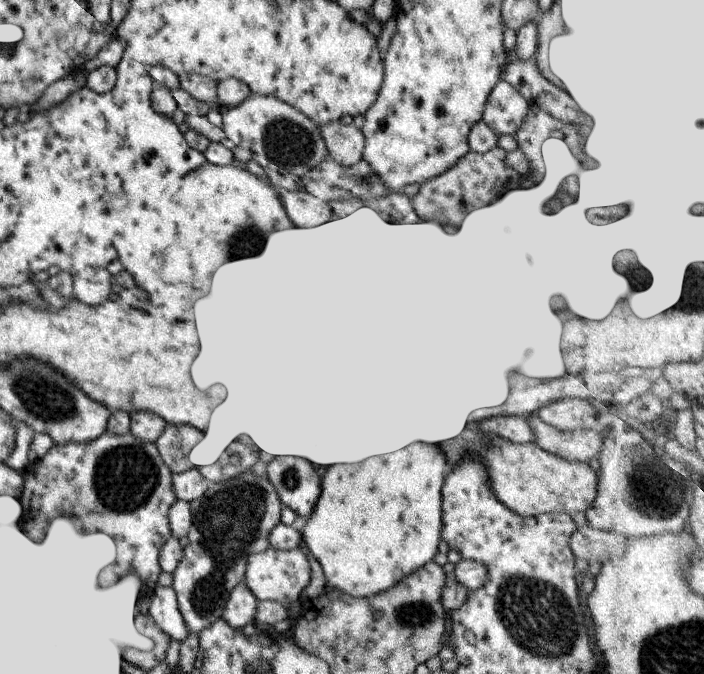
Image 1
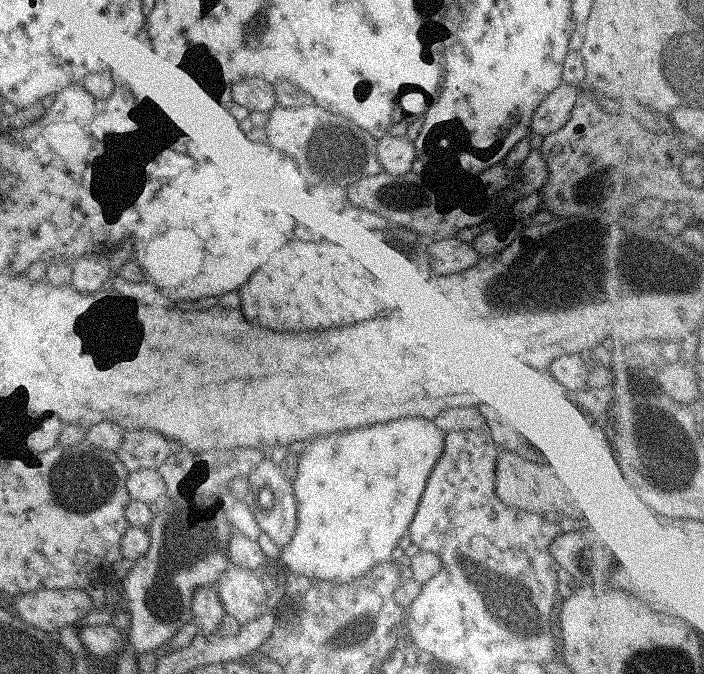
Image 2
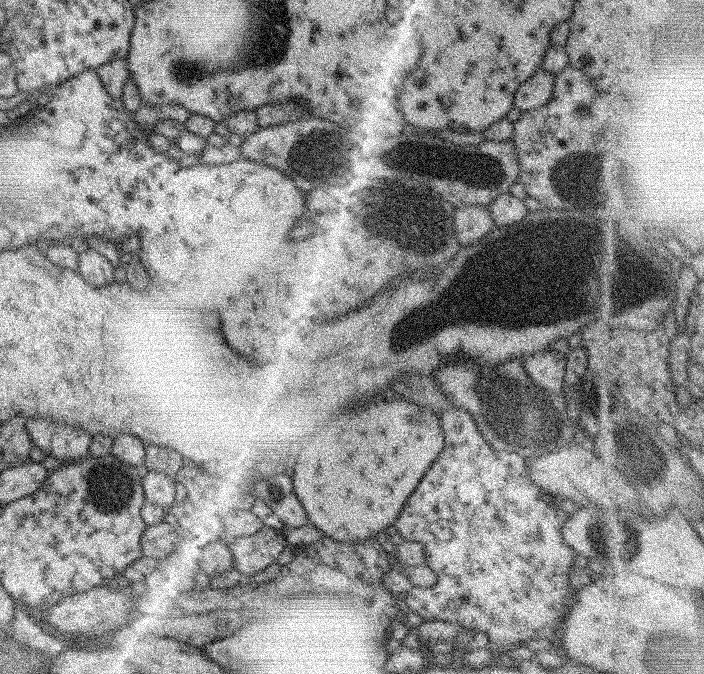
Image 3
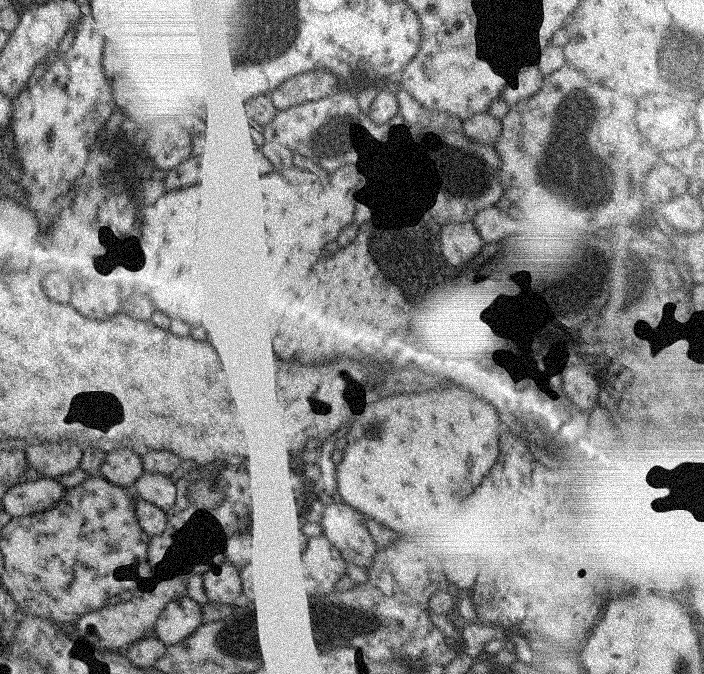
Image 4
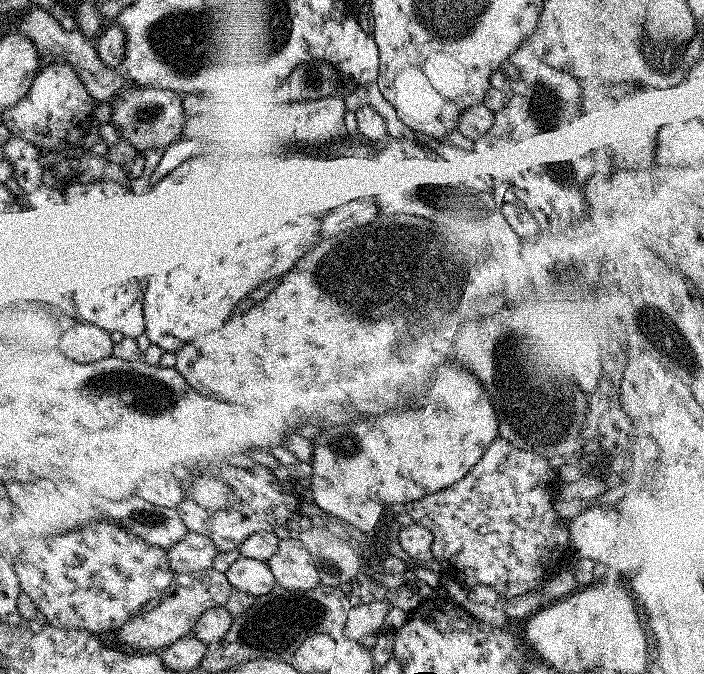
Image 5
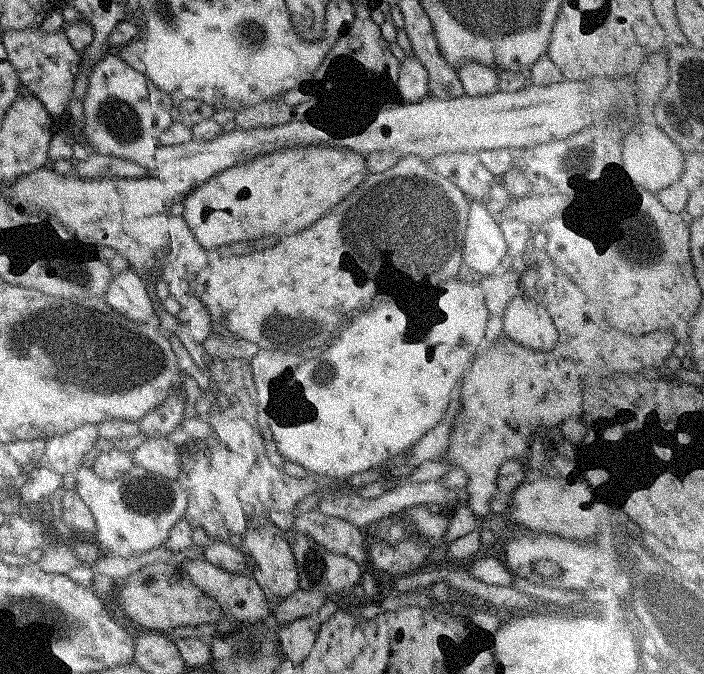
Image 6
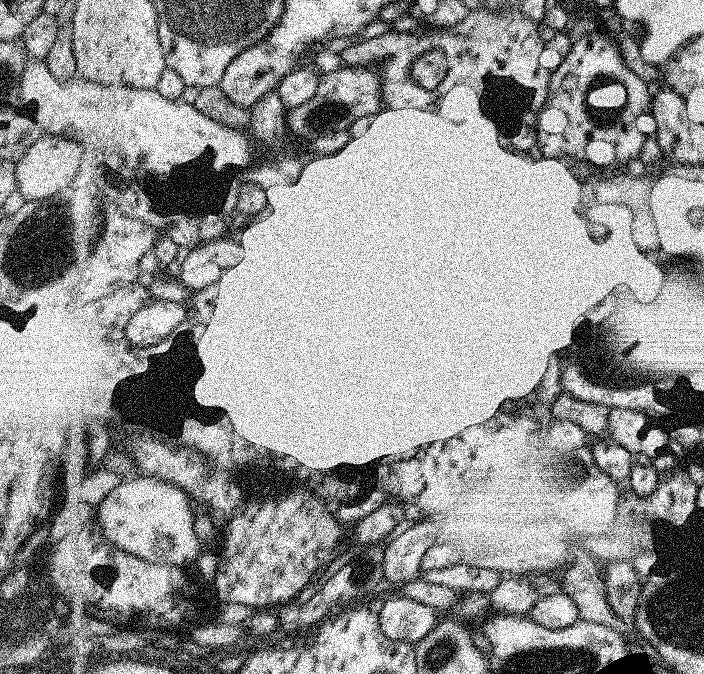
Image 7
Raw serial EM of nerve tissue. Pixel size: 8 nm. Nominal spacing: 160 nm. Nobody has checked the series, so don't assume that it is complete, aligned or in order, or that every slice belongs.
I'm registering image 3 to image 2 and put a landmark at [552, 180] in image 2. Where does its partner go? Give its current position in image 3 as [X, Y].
[548, 163]

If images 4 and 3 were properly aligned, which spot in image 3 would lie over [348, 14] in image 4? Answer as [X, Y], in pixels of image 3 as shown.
[343, 39]

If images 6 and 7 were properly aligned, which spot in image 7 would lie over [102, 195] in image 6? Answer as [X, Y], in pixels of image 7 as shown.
[628, 196]

